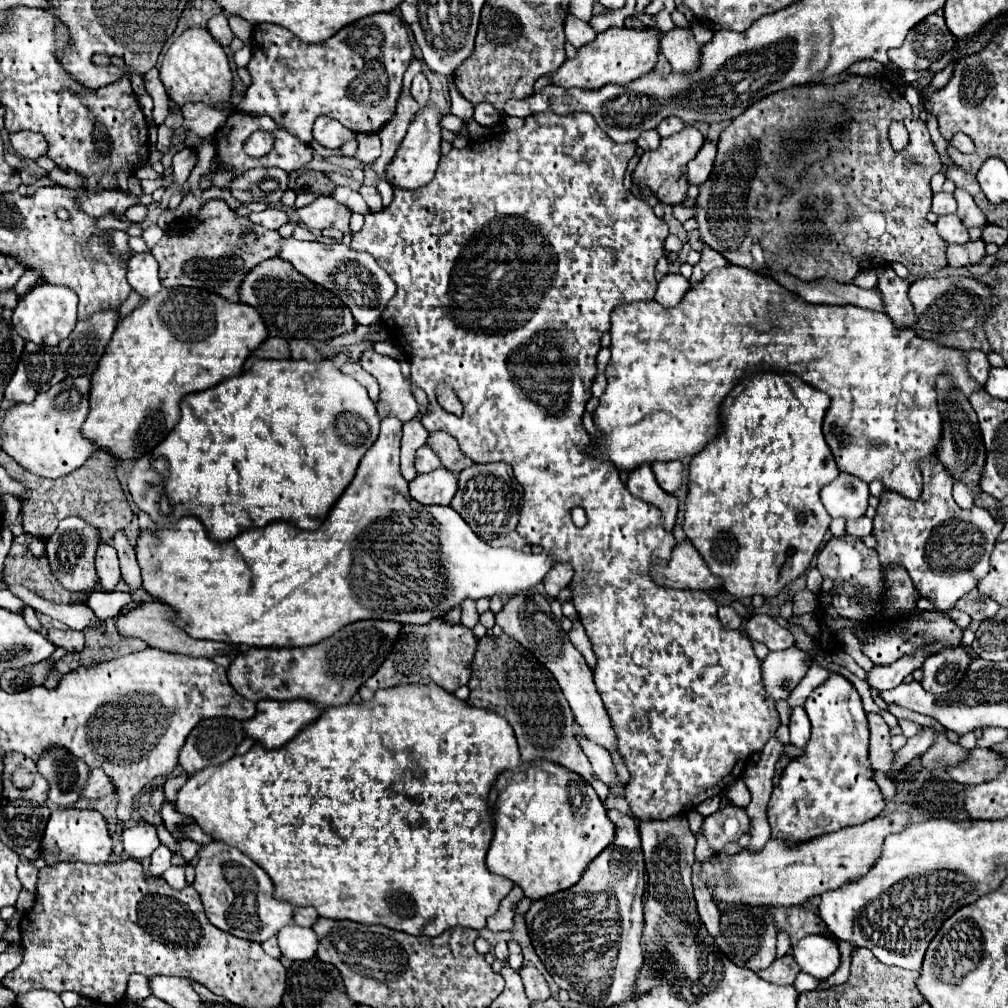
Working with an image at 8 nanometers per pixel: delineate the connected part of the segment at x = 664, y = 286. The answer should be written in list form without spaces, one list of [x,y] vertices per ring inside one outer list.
[[[665,274],[665,278],[659,280],[655,300],[665,308],[673,308],[689,288],[689,280],[685,280],[681,274]]]

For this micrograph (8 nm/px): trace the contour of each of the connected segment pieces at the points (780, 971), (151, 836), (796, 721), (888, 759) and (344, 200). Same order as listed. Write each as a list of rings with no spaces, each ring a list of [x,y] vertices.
[[[785,954],[783,958],[777,958],[769,968],[759,970],[757,974],[773,984],[793,984],[795,976],[799,974],[799,966],[793,962],[789,954]]]
[[[149,824],[143,826],[133,826],[129,830],[123,830],[123,852],[133,858],[133,860],[143,860],[149,858],[151,852],[159,846],[159,838],[155,828]]]
[[[793,708],[789,730],[791,730],[791,744],[803,748],[811,736],[811,724],[803,708]]]
[[[867,714],[867,720],[869,720],[869,732],[871,732],[871,738],[869,738],[869,762],[871,762],[873,770],[885,772],[891,780],[905,778],[907,776],[905,772],[899,772],[899,774],[891,772],[893,752],[889,748],[889,738],[891,738],[889,726],[881,718],[881,714]]]
[[[338,186],[332,196],[339,203],[349,207],[353,213],[360,213],[365,216],[370,212],[358,191],[351,190],[344,186]]]

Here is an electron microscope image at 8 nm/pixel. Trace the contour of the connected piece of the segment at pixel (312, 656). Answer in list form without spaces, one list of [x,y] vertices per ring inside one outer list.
[[[365,620],[353,622],[335,632],[329,640],[307,648],[249,648],[233,660],[227,676],[237,694],[251,702],[259,702],[263,698],[305,698],[319,704],[319,708],[341,706],[351,702],[351,696],[357,692],[357,688],[365,684],[383,664],[385,656],[391,654],[393,644],[401,636],[401,628],[403,626],[399,622]]]

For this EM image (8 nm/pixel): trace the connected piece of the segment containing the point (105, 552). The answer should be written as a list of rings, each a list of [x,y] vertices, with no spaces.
[[[99,544],[97,548],[97,574],[105,592],[113,592],[117,582],[121,580],[117,550],[111,544]]]

